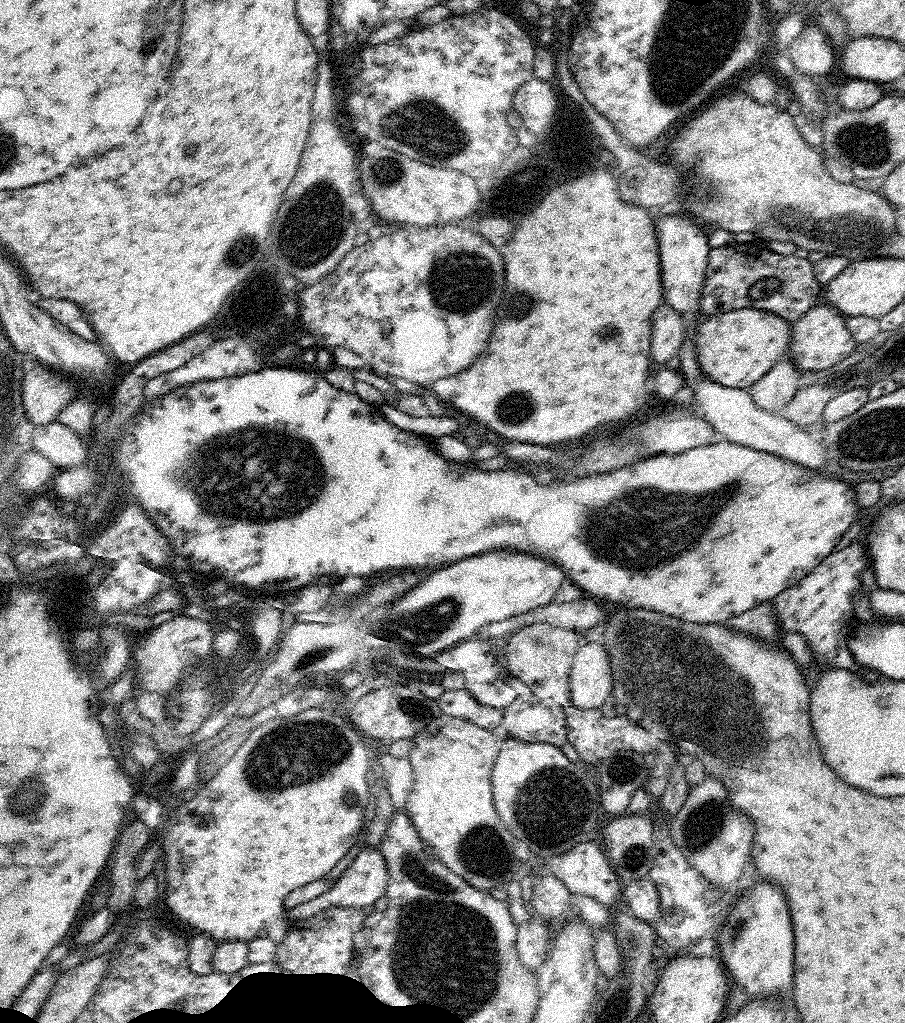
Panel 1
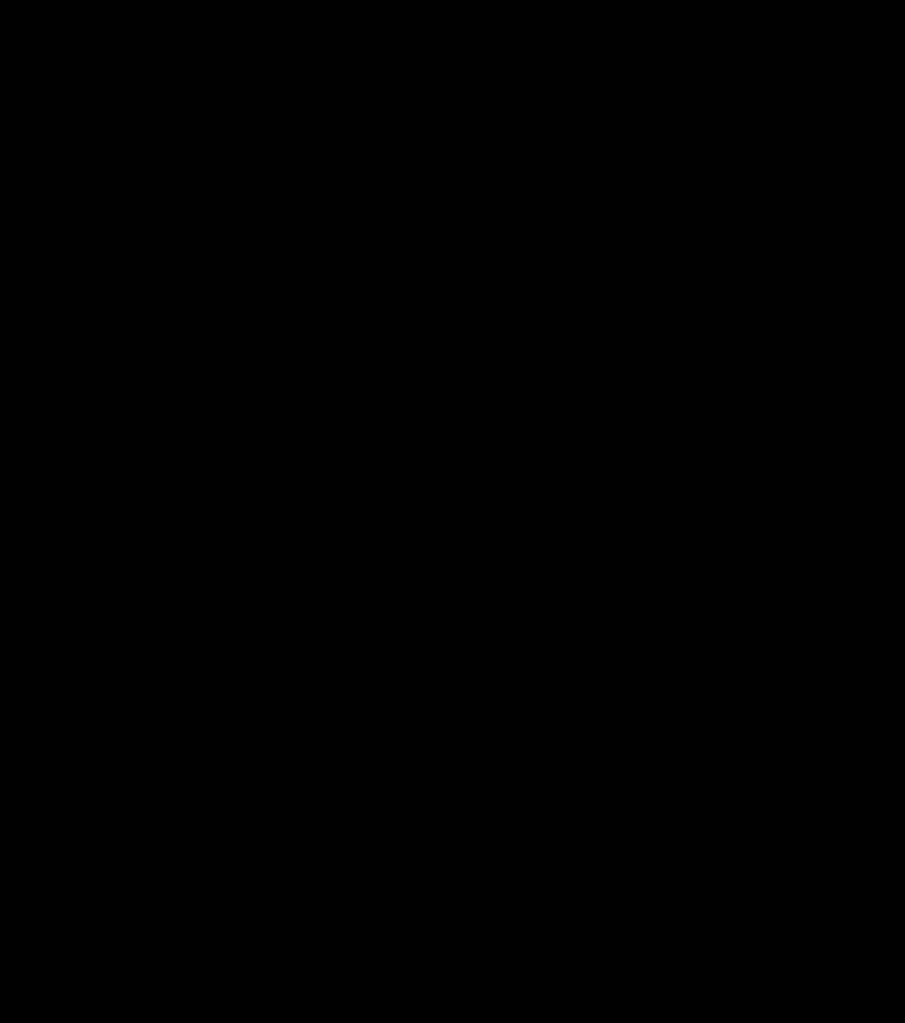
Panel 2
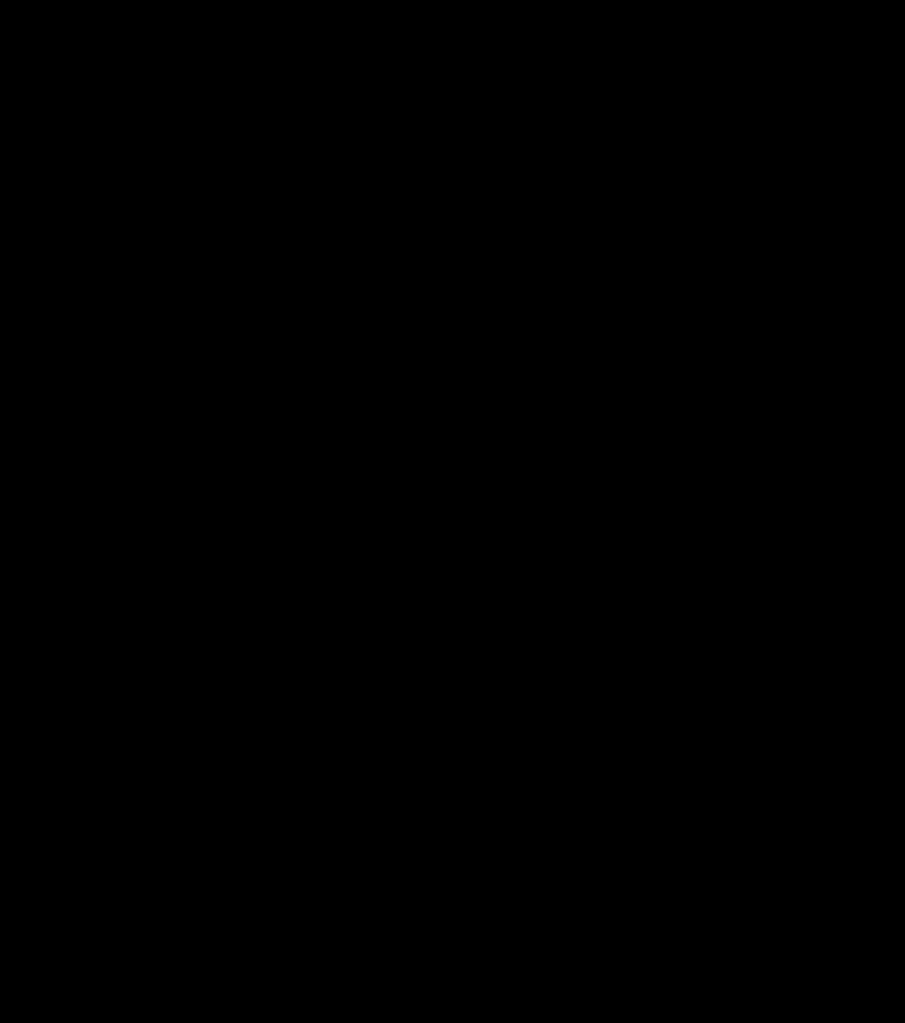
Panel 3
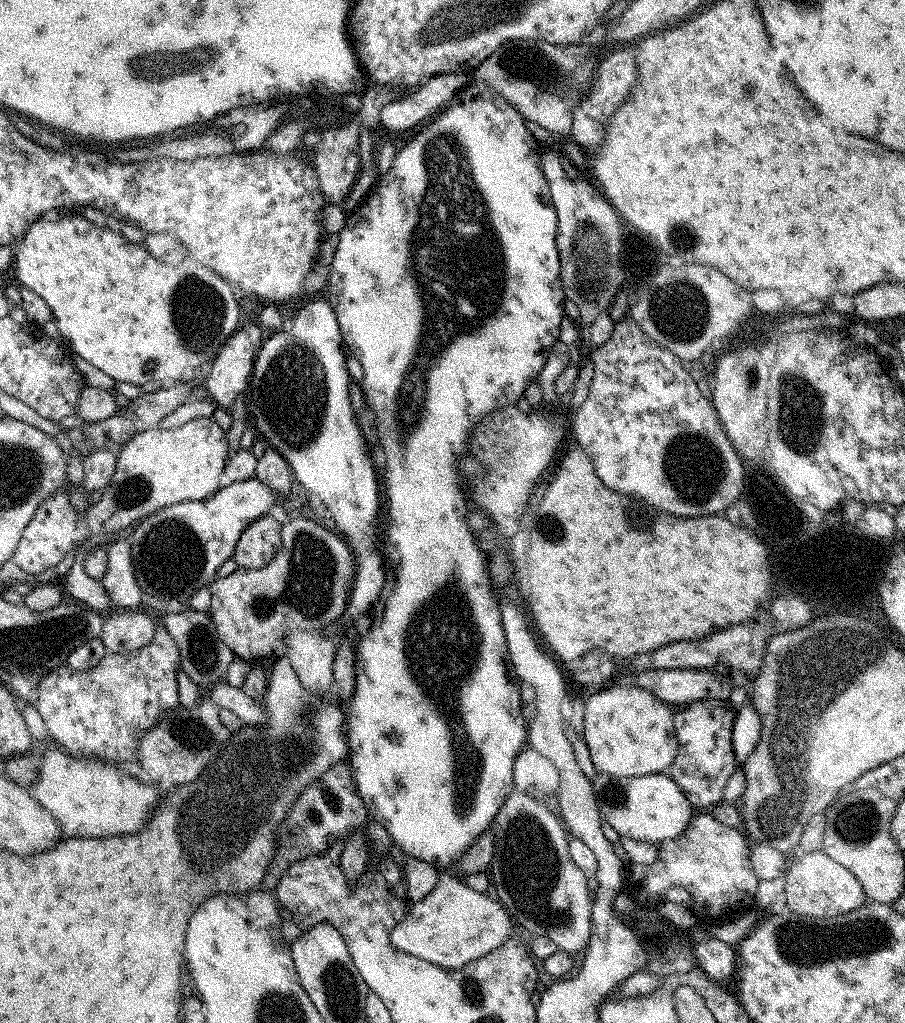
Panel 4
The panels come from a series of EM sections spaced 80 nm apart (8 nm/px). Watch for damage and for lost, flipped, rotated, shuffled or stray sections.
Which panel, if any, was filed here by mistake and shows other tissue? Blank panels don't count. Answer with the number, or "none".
none

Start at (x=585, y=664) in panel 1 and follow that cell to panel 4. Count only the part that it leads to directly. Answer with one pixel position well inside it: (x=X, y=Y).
(x=311, y=656)

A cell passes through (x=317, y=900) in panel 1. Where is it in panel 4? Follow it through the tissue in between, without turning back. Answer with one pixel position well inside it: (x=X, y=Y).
(x=95, y=406)

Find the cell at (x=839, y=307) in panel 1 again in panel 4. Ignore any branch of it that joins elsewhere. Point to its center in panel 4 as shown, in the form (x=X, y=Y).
(x=710, y=860)

